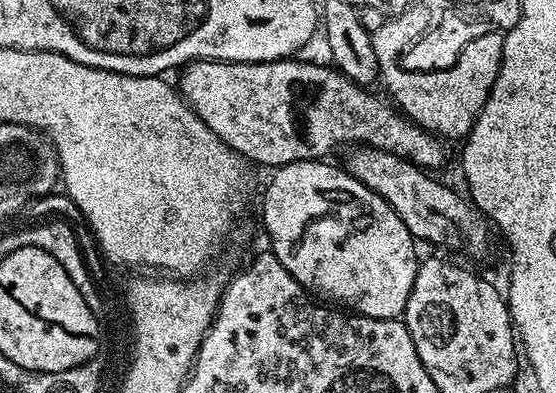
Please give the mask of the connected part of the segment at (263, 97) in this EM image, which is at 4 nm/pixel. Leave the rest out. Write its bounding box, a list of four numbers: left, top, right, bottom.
[180,59,446,171]

